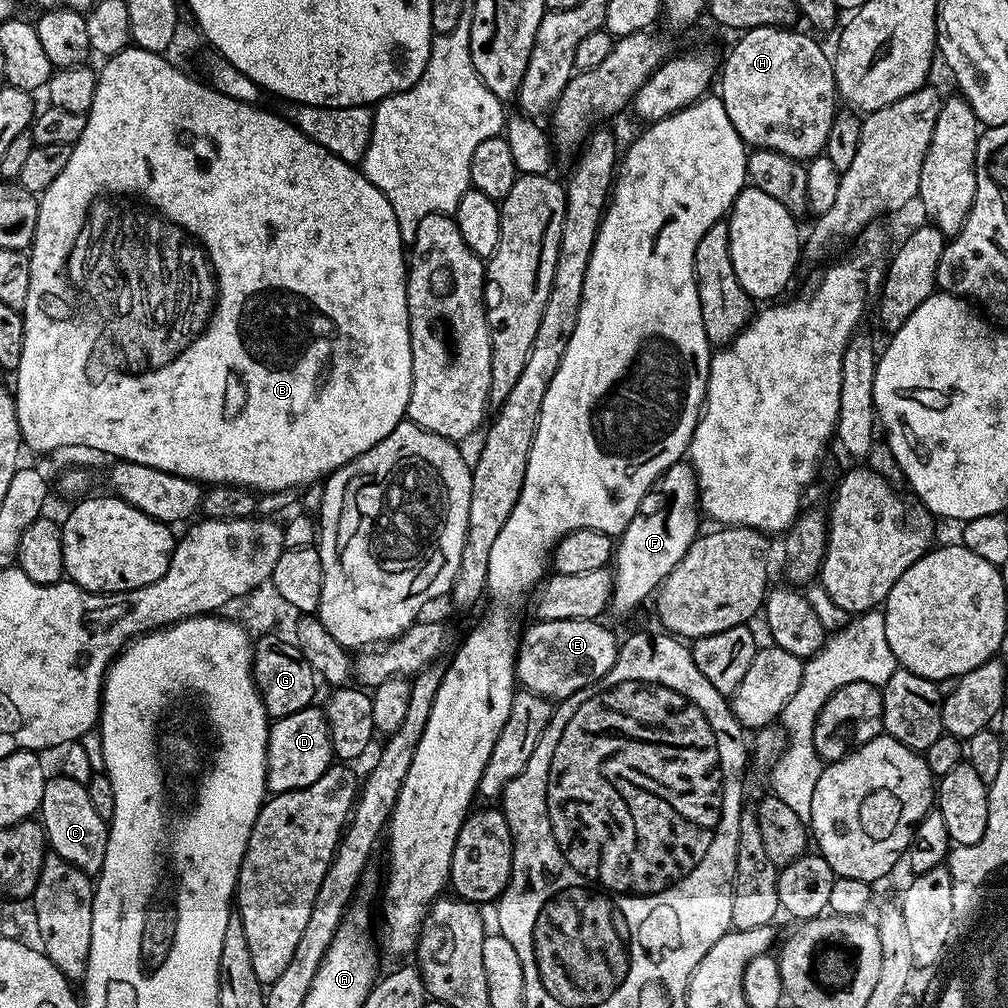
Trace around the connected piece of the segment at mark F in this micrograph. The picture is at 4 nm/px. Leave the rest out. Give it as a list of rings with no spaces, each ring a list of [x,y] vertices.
[[[691,463],[671,464],[660,475],[654,488],[657,508],[653,512],[637,512],[626,530],[620,533],[614,548],[610,608],[620,616],[630,615],[647,596],[649,599],[655,593],[660,583],[670,574],[670,570],[674,570],[674,566],[682,562],[686,550],[690,550],[698,535],[698,493],[696,474]]]

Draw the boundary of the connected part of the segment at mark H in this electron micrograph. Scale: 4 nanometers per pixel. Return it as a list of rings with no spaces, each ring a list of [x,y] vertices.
[[[769,26],[767,28],[749,28],[743,33],[744,36],[728,52],[728,57],[723,57],[722,67],[718,72],[718,95],[720,101],[726,106],[726,114],[730,122],[734,122],[734,130],[744,139],[745,145],[752,148],[765,148],[766,150],[778,150],[778,154],[786,154],[790,158],[807,162],[814,156],[821,155],[826,146],[826,134],[830,134],[830,126],[834,122],[838,111],[838,97],[836,95],[836,79],[832,69],[832,60],[820,49],[816,40],[811,40],[804,32],[791,32],[793,29],[788,26]]]

